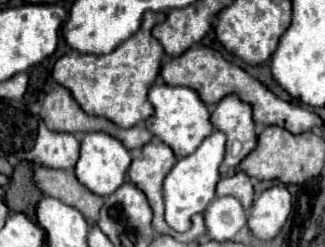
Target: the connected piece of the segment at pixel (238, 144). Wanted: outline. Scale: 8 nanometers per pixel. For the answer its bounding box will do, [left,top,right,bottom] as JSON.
[210,96,256,174]

